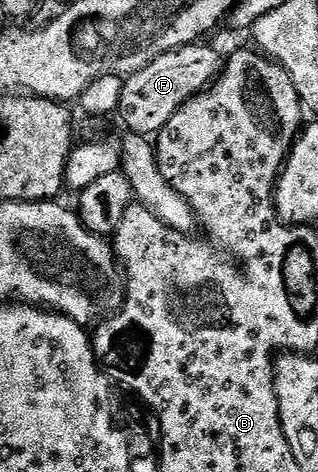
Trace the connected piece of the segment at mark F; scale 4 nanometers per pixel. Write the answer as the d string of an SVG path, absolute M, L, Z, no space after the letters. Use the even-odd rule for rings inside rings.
M208 43L183 45L166 55L158 55L158 59L146 63L146 67L124 78L118 117L124 120L128 133L138 133L147 138L160 133L162 127L170 123L174 111L204 92L219 77L222 56L218 50L204 44Z

